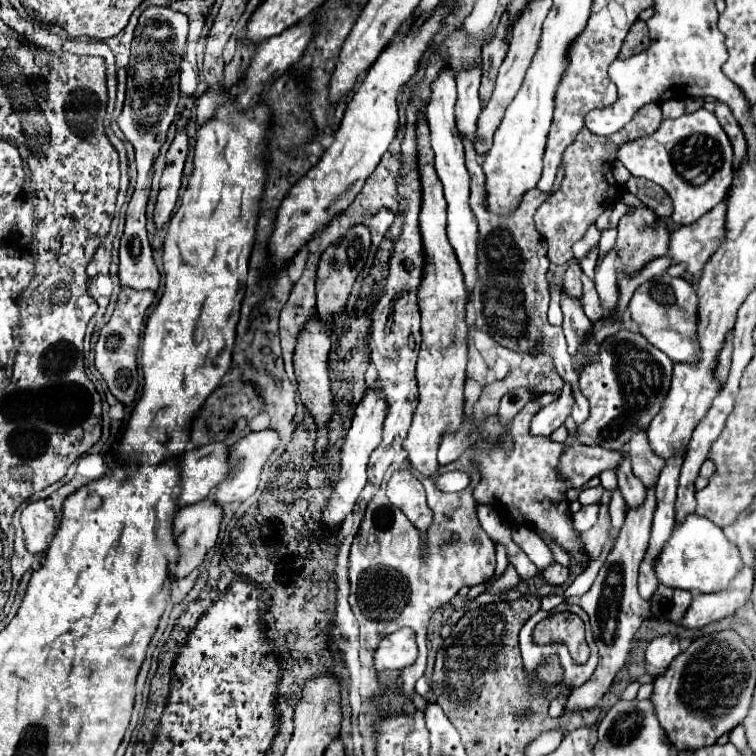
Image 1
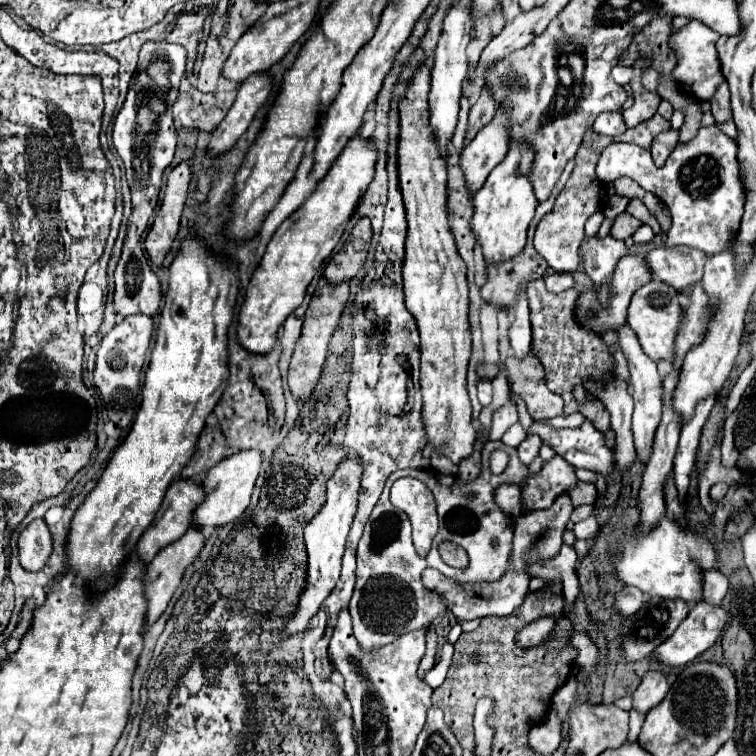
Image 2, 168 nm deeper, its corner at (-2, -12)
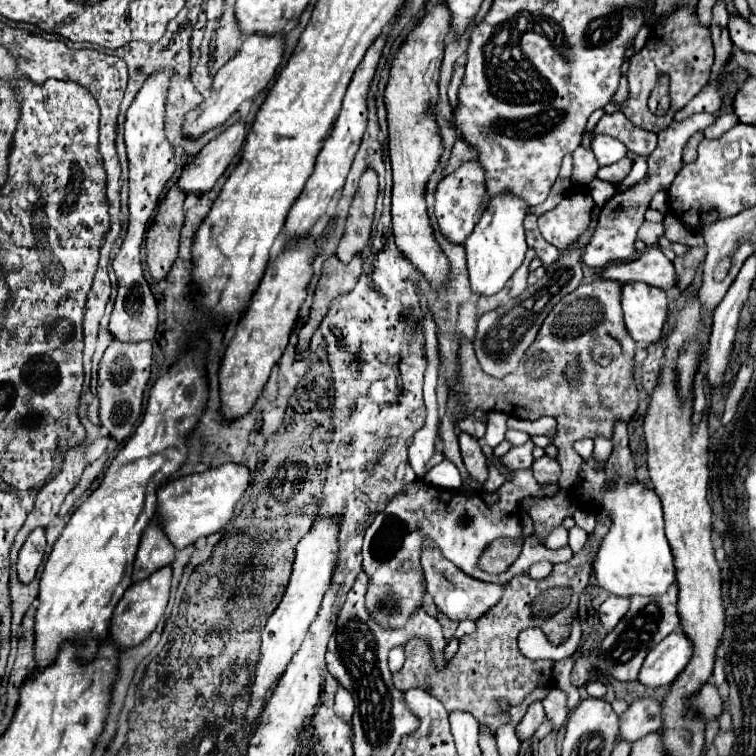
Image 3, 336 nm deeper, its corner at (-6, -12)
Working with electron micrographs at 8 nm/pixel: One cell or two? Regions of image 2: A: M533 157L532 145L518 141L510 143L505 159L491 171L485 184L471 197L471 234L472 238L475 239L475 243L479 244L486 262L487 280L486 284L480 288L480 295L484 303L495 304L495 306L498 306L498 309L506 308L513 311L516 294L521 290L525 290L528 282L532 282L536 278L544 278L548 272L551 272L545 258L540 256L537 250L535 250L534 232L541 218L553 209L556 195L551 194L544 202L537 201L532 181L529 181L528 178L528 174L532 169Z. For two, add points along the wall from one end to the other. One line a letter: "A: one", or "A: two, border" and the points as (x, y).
A: two, border (538, 202), (533, 217), (527, 226), (525, 244), (520, 251), (507, 260), (486, 265)

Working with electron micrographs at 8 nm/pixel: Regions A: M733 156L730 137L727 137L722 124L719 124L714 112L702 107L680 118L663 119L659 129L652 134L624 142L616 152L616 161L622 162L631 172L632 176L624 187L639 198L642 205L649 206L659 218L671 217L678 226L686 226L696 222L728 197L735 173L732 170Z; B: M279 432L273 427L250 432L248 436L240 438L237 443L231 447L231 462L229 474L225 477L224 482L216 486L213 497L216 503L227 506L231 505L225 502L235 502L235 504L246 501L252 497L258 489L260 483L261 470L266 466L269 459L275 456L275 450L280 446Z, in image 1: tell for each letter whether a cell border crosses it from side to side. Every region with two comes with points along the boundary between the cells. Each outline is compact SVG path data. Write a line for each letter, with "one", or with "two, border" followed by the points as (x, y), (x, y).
A: two, border (632, 175), (656, 182), (667, 193), (671, 201), (671, 216)
B: one

